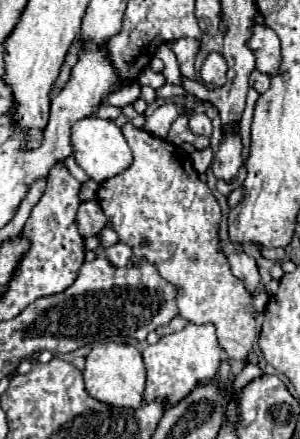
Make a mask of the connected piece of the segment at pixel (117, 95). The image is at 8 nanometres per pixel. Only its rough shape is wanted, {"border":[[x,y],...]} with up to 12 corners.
{"border":[[139,84],[123,86],[107,96],[103,104],[123,106],[141,98]]}

